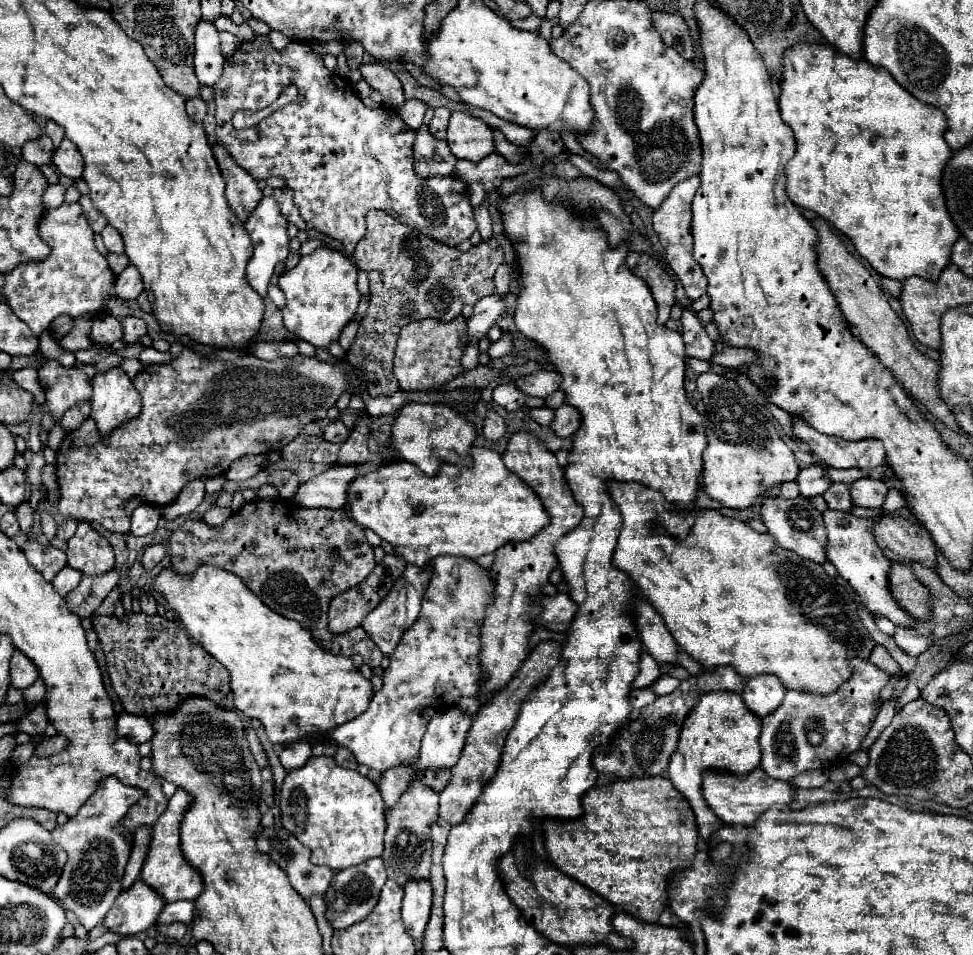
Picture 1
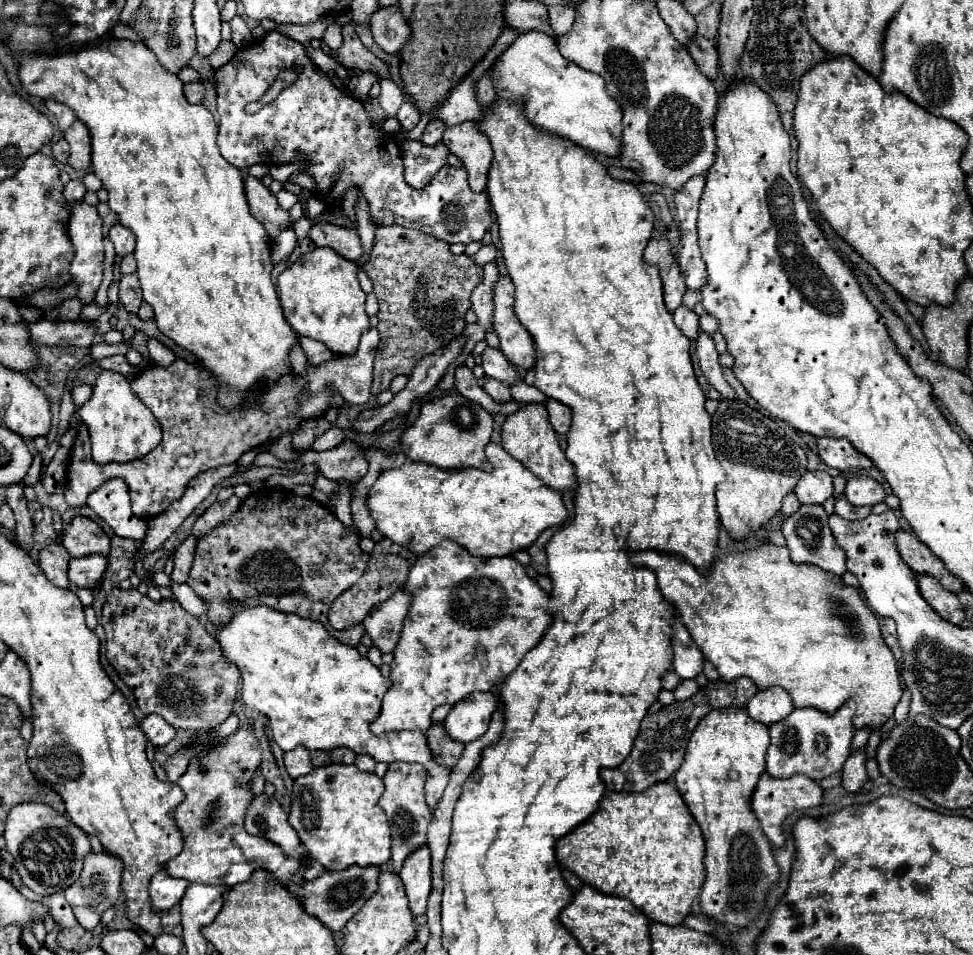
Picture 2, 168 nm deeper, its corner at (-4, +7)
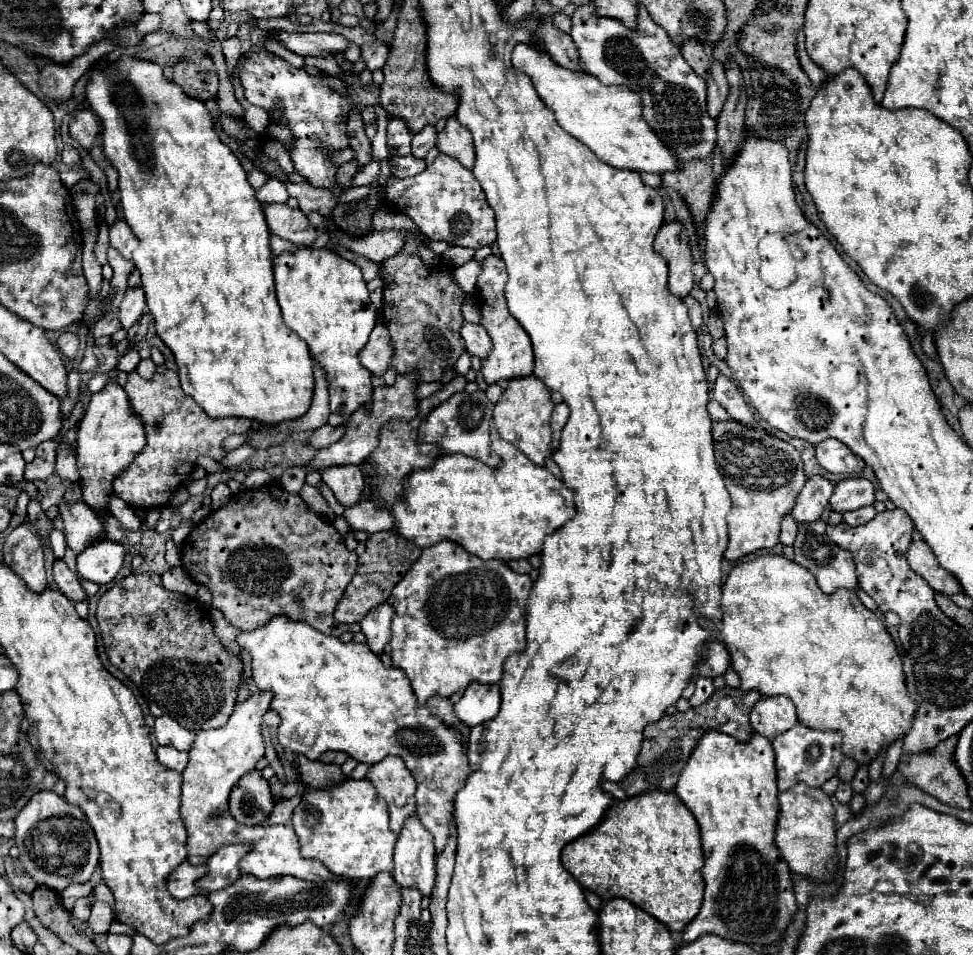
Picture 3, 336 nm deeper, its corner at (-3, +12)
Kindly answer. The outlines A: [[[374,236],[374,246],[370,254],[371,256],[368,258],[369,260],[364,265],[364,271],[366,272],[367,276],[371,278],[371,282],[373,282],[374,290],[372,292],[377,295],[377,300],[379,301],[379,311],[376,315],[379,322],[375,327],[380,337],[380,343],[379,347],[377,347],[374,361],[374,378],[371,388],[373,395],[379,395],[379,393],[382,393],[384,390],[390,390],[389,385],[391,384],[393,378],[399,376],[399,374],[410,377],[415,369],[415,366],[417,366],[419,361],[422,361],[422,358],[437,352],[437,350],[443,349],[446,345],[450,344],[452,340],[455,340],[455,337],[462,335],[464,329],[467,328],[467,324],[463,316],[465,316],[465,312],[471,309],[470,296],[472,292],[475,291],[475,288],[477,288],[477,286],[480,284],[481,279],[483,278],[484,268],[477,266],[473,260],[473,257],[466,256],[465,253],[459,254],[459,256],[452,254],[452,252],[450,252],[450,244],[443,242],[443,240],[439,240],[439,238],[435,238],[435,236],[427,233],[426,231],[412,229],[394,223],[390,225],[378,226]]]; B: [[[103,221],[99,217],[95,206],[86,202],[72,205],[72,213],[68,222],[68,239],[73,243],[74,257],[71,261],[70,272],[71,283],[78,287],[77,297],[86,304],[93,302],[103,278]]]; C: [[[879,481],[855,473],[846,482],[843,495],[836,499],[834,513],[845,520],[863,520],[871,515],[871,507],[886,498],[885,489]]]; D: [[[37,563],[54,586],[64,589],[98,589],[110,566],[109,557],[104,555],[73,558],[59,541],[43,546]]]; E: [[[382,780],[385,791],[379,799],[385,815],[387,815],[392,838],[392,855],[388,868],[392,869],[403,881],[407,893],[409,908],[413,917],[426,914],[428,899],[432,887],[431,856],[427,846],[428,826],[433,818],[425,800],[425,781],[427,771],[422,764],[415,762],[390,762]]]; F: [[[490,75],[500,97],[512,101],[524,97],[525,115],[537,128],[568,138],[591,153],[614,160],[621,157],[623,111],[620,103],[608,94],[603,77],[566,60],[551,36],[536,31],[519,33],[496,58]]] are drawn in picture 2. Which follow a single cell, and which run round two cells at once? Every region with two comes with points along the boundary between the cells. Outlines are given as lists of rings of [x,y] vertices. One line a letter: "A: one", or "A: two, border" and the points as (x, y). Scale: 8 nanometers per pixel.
A: one
B: one
C: two, border (841, 495), (854, 506), (870, 507)
D: two, border (71, 557), (67, 566), (67, 577), (73, 587)
E: two, border (425, 843), (417, 847), (402, 862), (396, 873)
F: one

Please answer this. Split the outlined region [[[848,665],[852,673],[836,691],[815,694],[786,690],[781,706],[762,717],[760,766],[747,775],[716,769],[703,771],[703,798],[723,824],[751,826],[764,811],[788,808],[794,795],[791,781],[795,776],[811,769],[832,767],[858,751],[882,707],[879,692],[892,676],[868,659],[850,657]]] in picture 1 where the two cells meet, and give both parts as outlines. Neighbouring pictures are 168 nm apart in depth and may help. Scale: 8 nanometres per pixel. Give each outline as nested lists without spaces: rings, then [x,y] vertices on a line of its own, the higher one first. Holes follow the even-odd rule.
[[[850,657],[848,665],[852,673],[836,691],[815,694],[786,690],[781,706],[762,717],[760,766],[769,777],[791,782],[803,771],[821,770],[846,761],[864,743],[882,707],[879,692],[892,676],[868,659]]]
[[[761,766],[752,769],[747,775],[707,769],[702,774],[701,789],[708,807],[723,824],[743,826],[753,825],[759,814],[771,808],[788,808],[794,795],[794,785],[791,782],[769,777]]]

